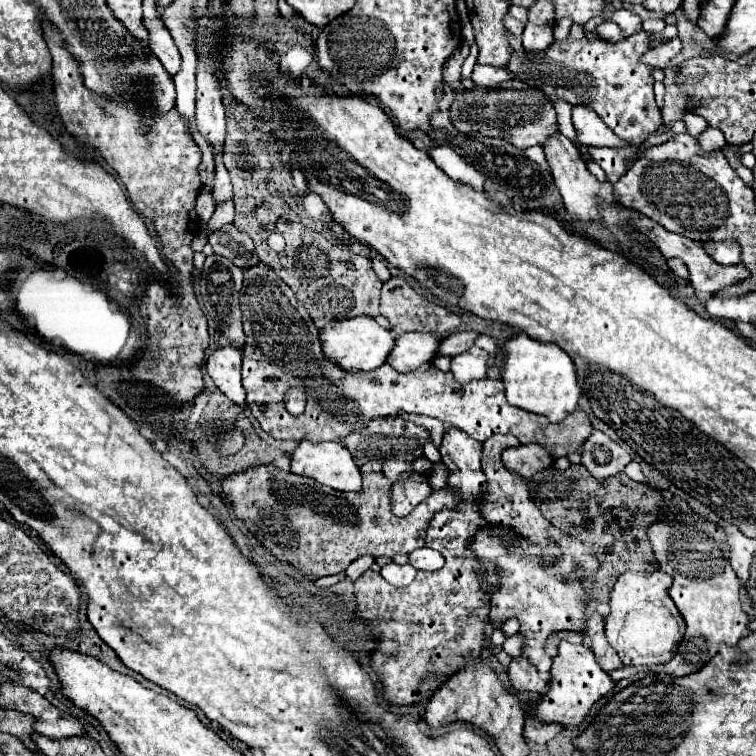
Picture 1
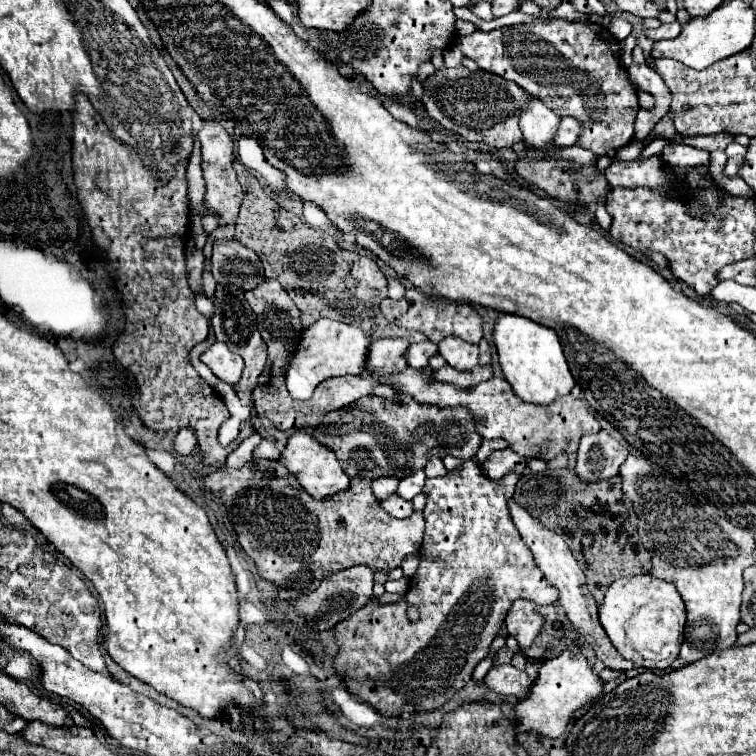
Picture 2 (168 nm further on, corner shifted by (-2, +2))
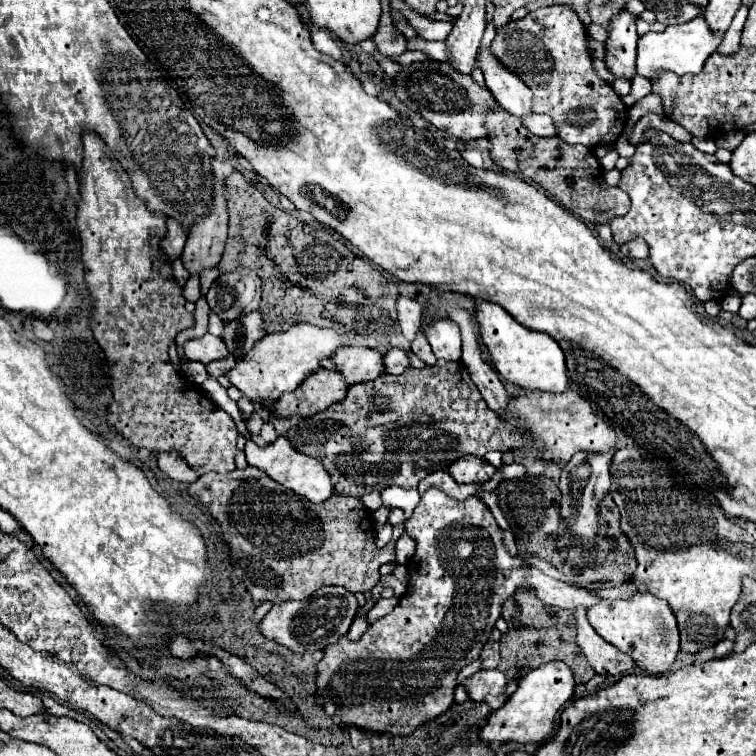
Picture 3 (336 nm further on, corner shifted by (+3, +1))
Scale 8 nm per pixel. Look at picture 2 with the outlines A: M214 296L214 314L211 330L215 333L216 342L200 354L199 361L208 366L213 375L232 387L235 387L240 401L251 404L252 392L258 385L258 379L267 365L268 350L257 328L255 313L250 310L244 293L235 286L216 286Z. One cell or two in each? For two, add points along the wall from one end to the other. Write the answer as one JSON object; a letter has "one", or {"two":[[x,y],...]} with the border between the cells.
{"A":{"two":[[216,341],[222,341],[243,360],[242,372],[235,386]]}}

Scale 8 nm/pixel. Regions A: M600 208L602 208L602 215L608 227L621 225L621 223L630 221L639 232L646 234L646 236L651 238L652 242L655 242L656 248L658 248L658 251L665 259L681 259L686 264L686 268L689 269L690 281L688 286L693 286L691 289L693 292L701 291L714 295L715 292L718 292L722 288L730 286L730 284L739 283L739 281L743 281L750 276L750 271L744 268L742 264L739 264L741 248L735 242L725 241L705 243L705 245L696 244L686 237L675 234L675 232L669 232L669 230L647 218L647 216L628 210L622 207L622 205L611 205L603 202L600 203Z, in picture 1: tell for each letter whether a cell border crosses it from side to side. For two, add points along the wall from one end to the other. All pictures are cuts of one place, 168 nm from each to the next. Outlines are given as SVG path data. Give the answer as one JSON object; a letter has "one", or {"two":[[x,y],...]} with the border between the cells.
{"A":{"two":[[704,245],[705,251],[718,263],[727,265],[738,264]]}}

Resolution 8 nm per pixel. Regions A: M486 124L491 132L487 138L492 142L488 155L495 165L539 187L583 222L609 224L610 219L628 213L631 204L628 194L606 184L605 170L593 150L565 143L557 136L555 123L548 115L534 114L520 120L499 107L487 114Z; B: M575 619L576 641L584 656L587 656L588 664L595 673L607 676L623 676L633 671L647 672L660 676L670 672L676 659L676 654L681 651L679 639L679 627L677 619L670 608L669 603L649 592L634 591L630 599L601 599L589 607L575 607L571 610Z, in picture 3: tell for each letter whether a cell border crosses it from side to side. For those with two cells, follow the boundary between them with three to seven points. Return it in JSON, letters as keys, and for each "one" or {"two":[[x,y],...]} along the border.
{"A":{"two":[[520,122],[540,136],[557,136]]},"B":{"two":[[587,610],[586,616],[589,624],[606,641],[627,654],[636,668]]}}

